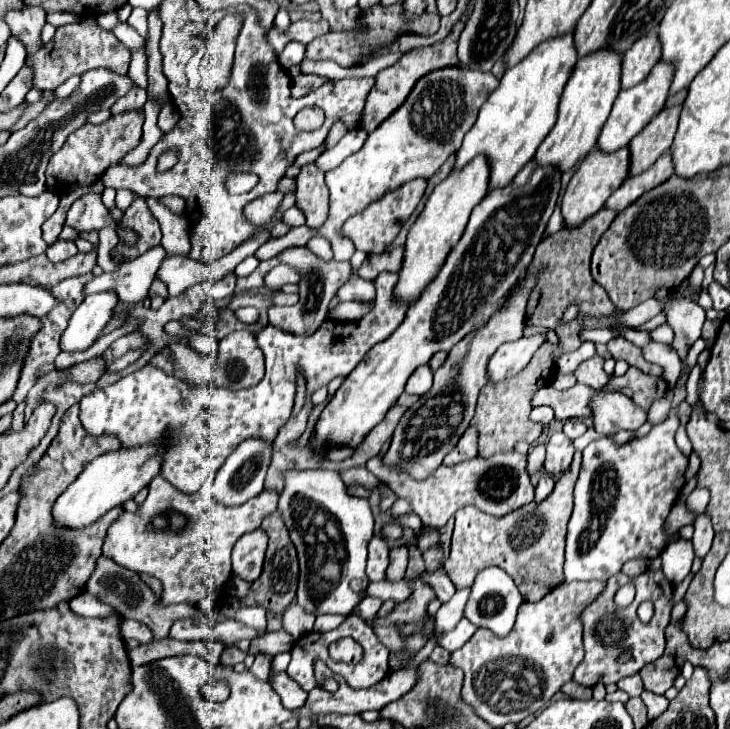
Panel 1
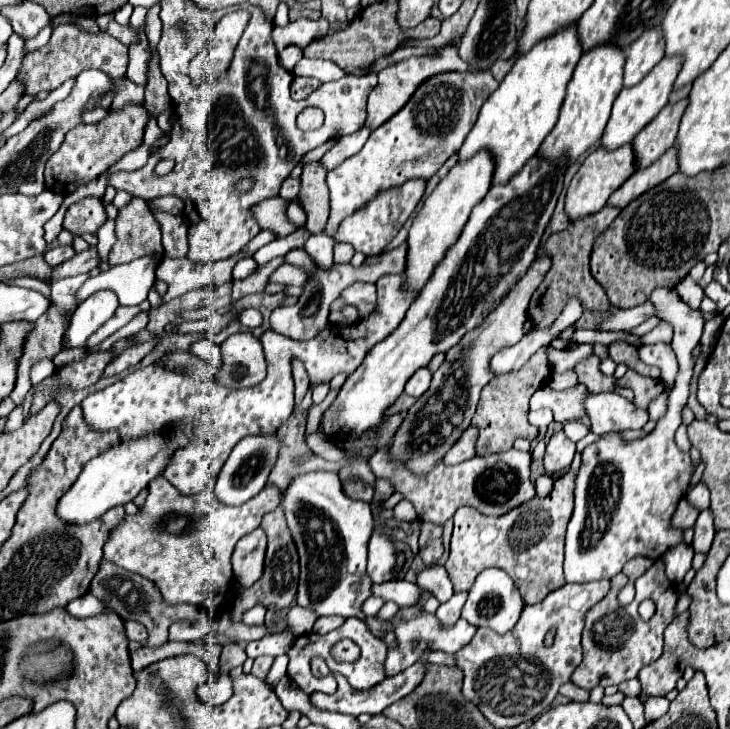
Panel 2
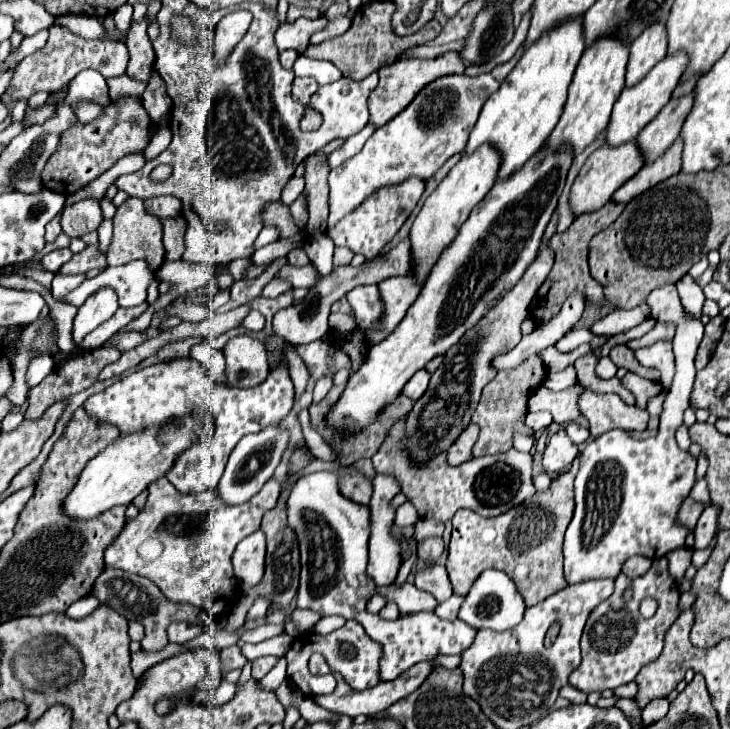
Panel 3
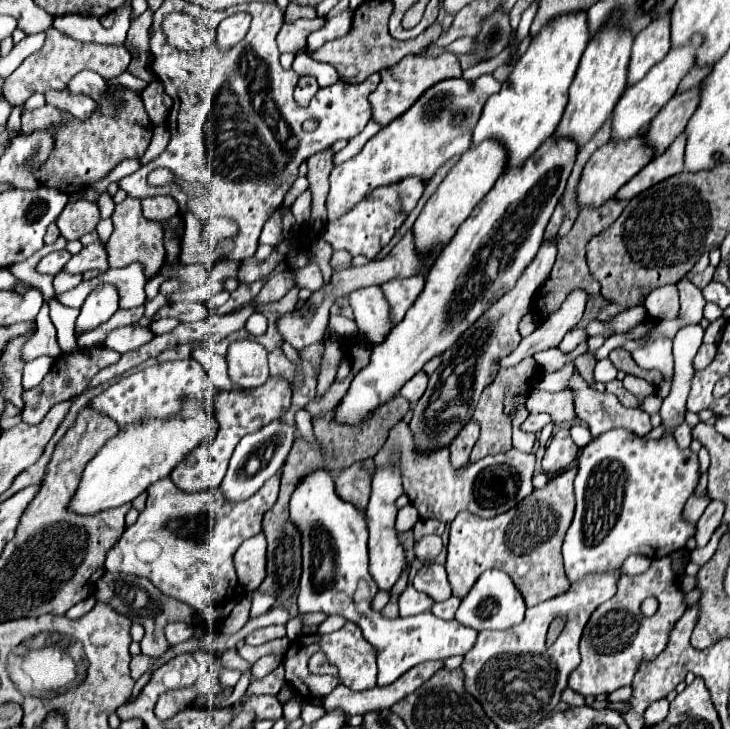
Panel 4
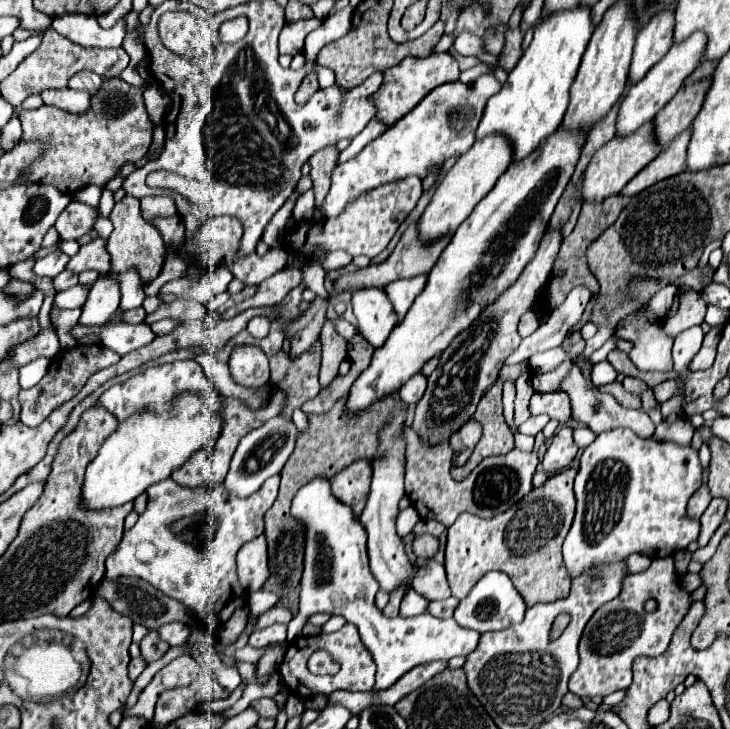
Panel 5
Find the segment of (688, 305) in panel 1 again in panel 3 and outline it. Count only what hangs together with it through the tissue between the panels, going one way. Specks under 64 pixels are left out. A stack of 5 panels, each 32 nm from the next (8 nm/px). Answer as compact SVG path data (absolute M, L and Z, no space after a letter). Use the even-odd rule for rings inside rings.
M660 288L652 290L646 298L648 308L652 310L652 316L660 322L676 322L676 336L674 336L674 356L676 356L676 376L670 386L670 392L664 400L662 416L660 416L660 428L656 438L635 440L630 438L624 430L610 430L598 438L594 438L580 454L580 470L576 476L576 510L574 518L568 526L564 536L564 575L568 584L600 578L600 576L612 576L616 578L620 574L622 564L630 556L646 556L646 558L662 558L668 552L682 548L686 536L692 532L686 526L678 524L678 510L682 502L688 498L690 490L696 484L696 458L692 458L690 452L684 452L678 448L674 440L674 428L682 424L684 410L688 408L688 396L692 392L694 384L694 356L700 346L704 326L700 320L692 320L686 316L680 300L676 294L668 294L660 298Z

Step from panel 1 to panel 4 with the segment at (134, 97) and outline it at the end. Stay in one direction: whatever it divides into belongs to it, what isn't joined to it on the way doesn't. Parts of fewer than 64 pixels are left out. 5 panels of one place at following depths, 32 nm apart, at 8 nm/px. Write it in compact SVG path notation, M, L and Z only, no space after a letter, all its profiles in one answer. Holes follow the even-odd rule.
M128 70L126 72L122 72L118 78L114 78L114 80L110 80L110 84L114 86L114 88L118 88L118 86L126 86L126 88L136 88L136 90L144 90L146 88L146 82L144 80L138 80L134 74L130 74Z

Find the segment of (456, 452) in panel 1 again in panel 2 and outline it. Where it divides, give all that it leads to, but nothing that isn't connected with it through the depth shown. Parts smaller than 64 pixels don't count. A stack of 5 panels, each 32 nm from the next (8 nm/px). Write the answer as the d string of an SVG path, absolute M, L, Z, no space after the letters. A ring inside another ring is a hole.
M470 426L464 430L464 434L460 436L460 440L450 448L450 452L444 456L446 464L460 464L464 460L474 458L474 446L478 440L478 430L476 426Z

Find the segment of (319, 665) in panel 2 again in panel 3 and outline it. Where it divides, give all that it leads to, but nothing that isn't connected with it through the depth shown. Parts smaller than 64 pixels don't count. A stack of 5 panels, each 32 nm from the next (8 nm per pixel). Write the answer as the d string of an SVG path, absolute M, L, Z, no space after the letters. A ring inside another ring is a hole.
M315 653L309 660L309 669L310 672L314 675L326 675L332 674L330 666L326 664L326 658L322 654Z

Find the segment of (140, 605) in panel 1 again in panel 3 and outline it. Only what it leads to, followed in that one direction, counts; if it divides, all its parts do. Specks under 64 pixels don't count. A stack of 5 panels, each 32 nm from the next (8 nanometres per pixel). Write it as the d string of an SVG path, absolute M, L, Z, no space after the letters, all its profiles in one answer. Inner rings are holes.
M106 568L94 584L92 594L106 606L110 606L112 610L116 610L118 614L126 616L128 620L140 622L145 628L145 637L141 641L141 648L144 652L158 652L168 644L166 638L166 628L168 624L176 622L176 620L184 620L184 622L196 622L198 618L198 610L188 606L188 604L180 604L180 602L172 602L168 600L158 588L156 584L152 584L148 578L136 576L136 574L128 574L128 572L120 572L120 570L112 570Z

